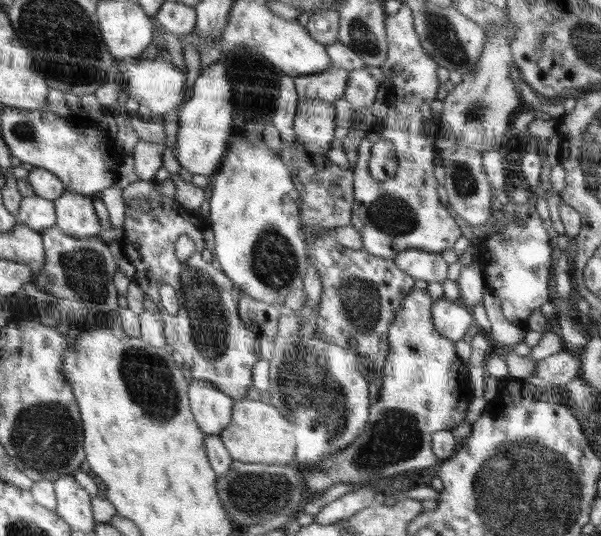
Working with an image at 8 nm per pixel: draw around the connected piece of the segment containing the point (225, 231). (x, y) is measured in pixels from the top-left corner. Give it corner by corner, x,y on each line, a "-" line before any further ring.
233,136
233,139
233,142
228,147
228,151
224,154
223,163
211,179
213,191
211,192
212,197
209,201
209,216
210,227
212,228
215,241
213,254
215,254
215,258
219,261
223,272
233,281
233,284
237,284
237,289
241,291
241,295
247,294
257,301
271,305
284,303
285,299
287,299
287,294
293,290
303,289
303,279
306,276
306,268
309,263
307,260
306,244
299,231
299,228
302,226
299,212
300,194
294,187
291,175
279,153
274,153
272,150
269,150
265,142
252,144
249,141
245,141
244,137
239,138

